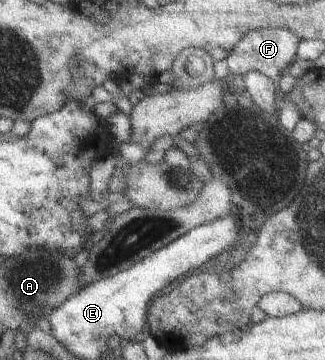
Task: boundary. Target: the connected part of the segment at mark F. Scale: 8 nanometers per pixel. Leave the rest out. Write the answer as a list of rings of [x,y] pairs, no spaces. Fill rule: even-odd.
[[[277,27],[253,29],[246,32],[224,58],[229,77],[239,79],[248,72],[256,72],[276,82],[294,61],[295,49],[299,41],[300,39],[296,36]]]

